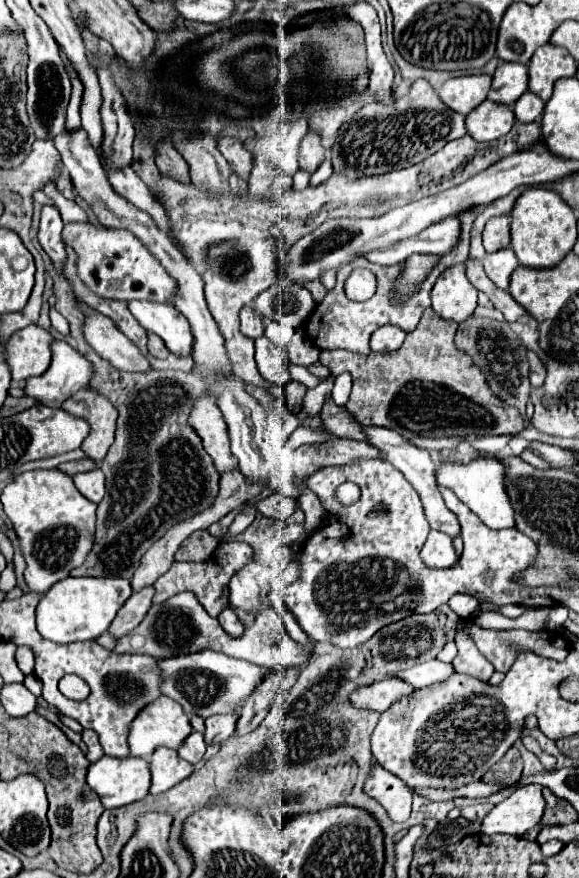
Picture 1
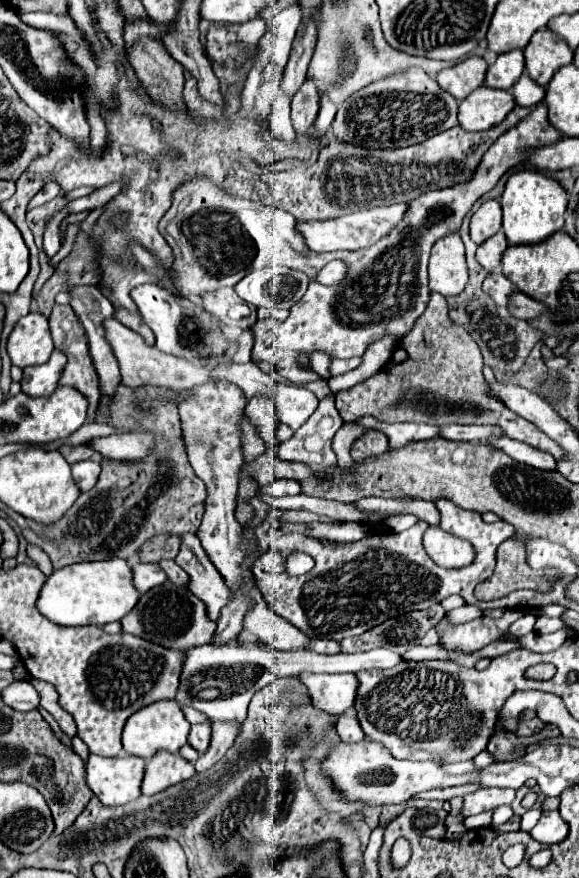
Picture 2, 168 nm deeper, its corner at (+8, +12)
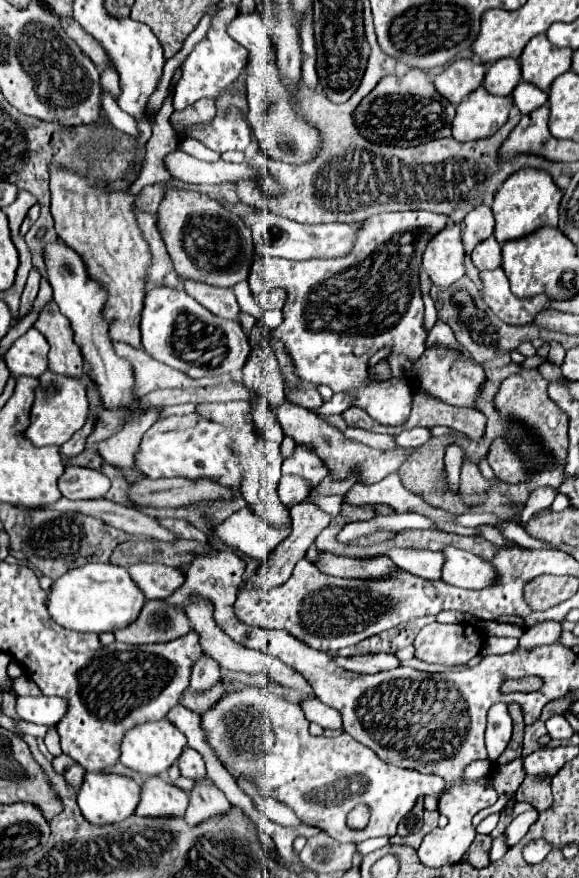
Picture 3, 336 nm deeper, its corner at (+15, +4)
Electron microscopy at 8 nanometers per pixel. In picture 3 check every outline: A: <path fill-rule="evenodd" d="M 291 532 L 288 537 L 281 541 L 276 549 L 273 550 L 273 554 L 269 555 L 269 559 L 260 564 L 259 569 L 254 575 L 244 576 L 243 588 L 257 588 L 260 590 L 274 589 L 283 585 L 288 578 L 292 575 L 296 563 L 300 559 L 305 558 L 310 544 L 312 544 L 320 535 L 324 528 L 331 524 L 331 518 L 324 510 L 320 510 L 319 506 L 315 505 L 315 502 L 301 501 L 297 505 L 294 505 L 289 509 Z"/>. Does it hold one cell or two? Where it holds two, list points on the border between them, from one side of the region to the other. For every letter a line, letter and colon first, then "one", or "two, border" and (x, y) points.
A: one

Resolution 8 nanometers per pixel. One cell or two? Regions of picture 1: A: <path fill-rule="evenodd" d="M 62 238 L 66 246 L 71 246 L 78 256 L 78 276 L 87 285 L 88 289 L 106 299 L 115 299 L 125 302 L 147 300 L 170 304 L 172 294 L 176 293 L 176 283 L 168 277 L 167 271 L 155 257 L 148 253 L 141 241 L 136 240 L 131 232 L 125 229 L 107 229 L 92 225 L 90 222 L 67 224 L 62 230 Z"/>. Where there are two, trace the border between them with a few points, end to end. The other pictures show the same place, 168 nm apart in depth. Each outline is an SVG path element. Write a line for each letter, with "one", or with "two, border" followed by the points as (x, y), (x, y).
A: one

